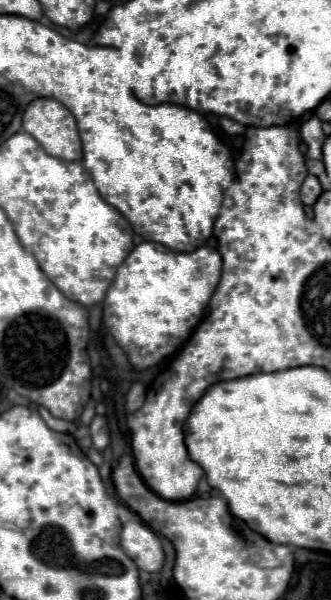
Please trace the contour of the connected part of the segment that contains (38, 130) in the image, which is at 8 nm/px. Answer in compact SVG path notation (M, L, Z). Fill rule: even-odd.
M36 98L24 110L24 132L34 136L40 146L62 160L82 160L82 142L78 136L76 120L54 98Z

